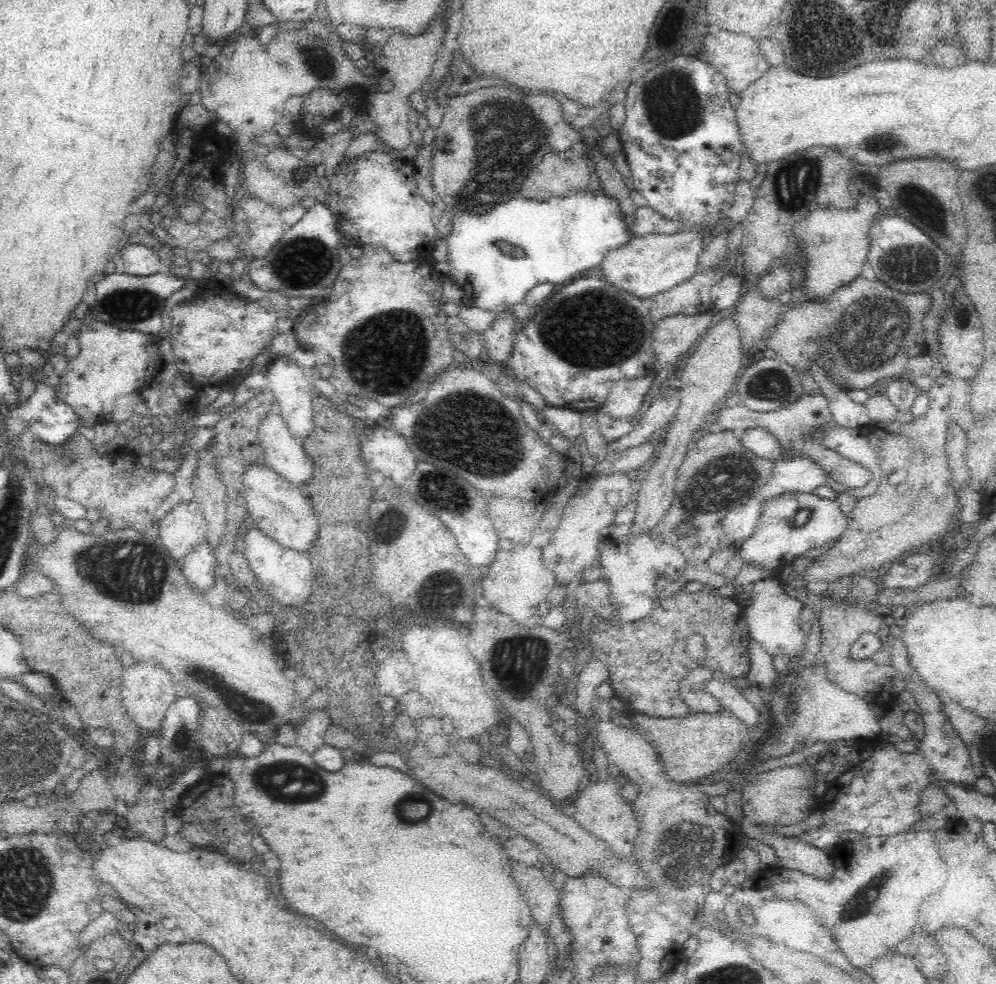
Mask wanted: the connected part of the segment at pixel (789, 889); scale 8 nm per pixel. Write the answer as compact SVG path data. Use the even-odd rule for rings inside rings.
M914 831L900 832L888 836L865 836L852 842L851 854L844 858L844 864L838 864L838 845L829 850L830 859L834 863L834 876L830 880L816 878L802 871L780 867L776 874L770 874L770 890L774 896L784 900L804 902L814 910L814 914L824 920L830 928L836 946L854 966L870 966L876 958L893 953L901 942L906 940L910 932L916 931L916 918L922 898L926 896L924 884L944 884L946 882L946 864L940 860L934 832Z

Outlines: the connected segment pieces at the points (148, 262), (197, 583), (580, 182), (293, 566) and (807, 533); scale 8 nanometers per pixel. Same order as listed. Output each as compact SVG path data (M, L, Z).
M126 243L122 249L120 270L132 276L147 277L165 270L164 264L150 247Z
M206 540L196 544L184 558L183 574L192 590L206 592L214 586L217 560L214 558L212 548Z
M576 143L570 150L546 154L522 184L520 194L524 198L546 200L548 196L564 196L572 190L585 189L592 176L585 156L584 148Z
M252 523L248 524L248 527L250 529L246 532L239 547L247 558L252 572L258 578L260 587L264 592L270 592L270 596L276 598L282 606L300 608L308 600L310 590L312 590L313 568L310 568L311 560L308 560L302 554L298 554L298 552L294 552L294 550L284 550L282 546L276 544L275 540L270 540L258 531L258 527Z
M800 493L797 498L800 509L794 516L793 524L790 522L791 518L778 520L778 518L770 518L768 514L761 514L754 534L739 544L738 556L744 560L744 563L756 563L766 570L772 570L780 564L784 566L798 557L805 556L811 548L833 544L846 531L847 516L840 509L836 499L819 498L813 493Z

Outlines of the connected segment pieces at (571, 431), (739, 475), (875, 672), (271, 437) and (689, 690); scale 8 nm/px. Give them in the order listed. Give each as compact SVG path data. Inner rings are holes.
M546 405L540 416L553 428L555 433L564 436L569 442L581 441L584 422L576 411Z
M708 430L704 436L691 443L684 463L677 473L675 487L675 500L670 504L667 514L656 524L653 533L660 540L676 545L688 556L686 570L678 580L669 581L661 592L656 592L661 600L670 598L672 594L681 589L688 582L700 582L703 585L710 582L711 570L707 567L706 560L718 550L726 549L732 540L723 532L723 519L730 511L742 506L752 498L752 494L764 486L773 472L773 463L752 454L740 443L740 434L735 431ZM687 522L697 528L694 537L679 538L676 528Z
M800 594L800 596L804 598L802 600L804 607L812 609L819 621L821 630L819 656L836 686L863 698L876 714L888 710L888 706L894 704L894 696L905 690L906 686L903 674L890 663L892 638L888 632L888 623L884 622L885 618L868 614L868 610L862 612L858 608L850 608L850 606L846 606L846 603L836 603L828 597L817 598L812 594ZM865 632L871 632L877 637L881 637L880 649L870 658L853 659L850 657L850 648Z
M271 413L262 419L258 440L265 455L265 464L294 486L312 477L313 465L307 458L302 441L293 437L284 419Z
M698 667L680 681L680 697L692 713L715 713L719 709L719 701L704 689L704 684L713 675L708 667Z

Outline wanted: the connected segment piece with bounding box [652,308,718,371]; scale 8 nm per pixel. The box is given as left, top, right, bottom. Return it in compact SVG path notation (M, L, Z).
M716 308L699 315L680 313L656 322L652 333L653 370L660 370L668 363L677 364L678 360L687 357L712 326L715 314L718 314Z

